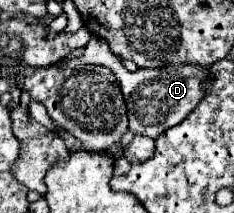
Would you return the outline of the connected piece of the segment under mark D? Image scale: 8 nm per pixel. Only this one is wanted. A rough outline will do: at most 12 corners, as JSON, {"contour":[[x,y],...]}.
{"contour":[[94,36],[58,68],[104,64],[130,132],[156,140],[202,100],[202,66],[128,72]]}

